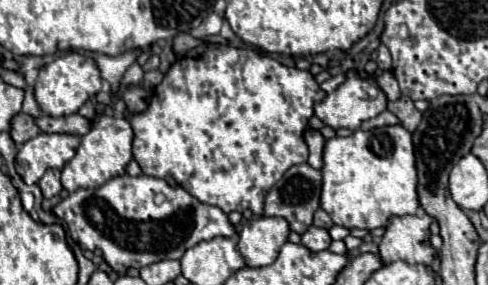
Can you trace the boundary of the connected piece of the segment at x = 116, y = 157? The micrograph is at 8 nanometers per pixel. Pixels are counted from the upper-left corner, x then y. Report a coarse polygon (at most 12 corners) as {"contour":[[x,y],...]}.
{"contour":[[102,114],[62,168],[68,192],[98,188],[132,160],[126,118]]}

